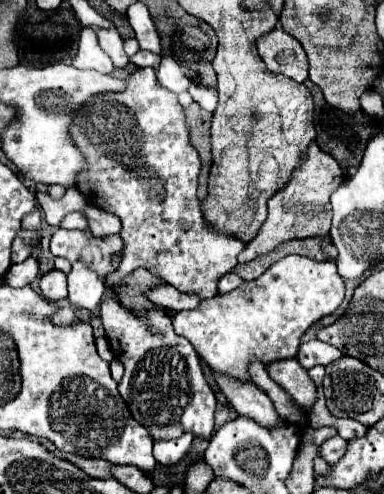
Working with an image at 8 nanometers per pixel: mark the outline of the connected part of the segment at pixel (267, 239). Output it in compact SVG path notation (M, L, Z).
M312 143L304 163L294 171L292 179L288 181L288 187L278 191L278 195L274 195L268 201L268 219L260 227L258 235L246 245L246 251L240 253L238 263L248 263L260 255L266 255L274 251L280 243L290 239L306 239L306 237L324 239L328 235L328 227L332 219L330 195L336 191L336 187L342 181L344 181L344 175L336 159L326 155L324 151L318 149L316 143Z

